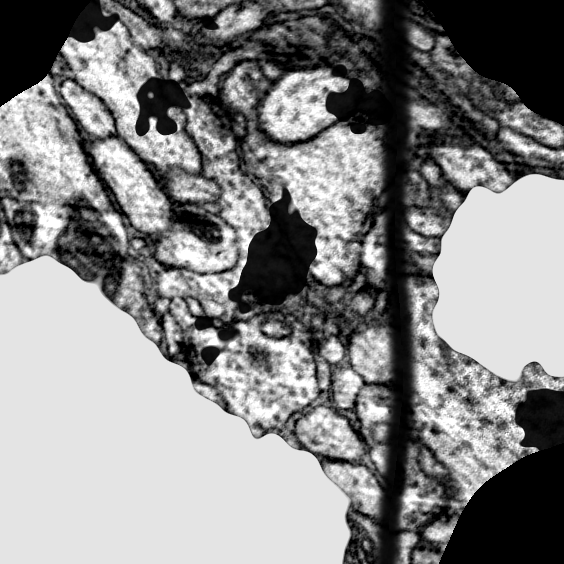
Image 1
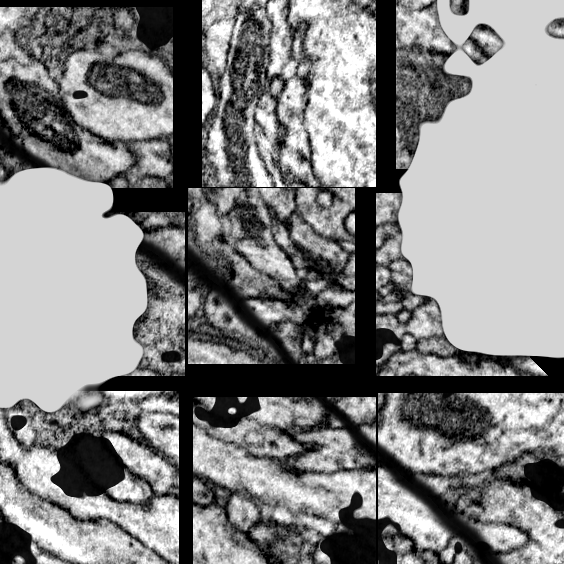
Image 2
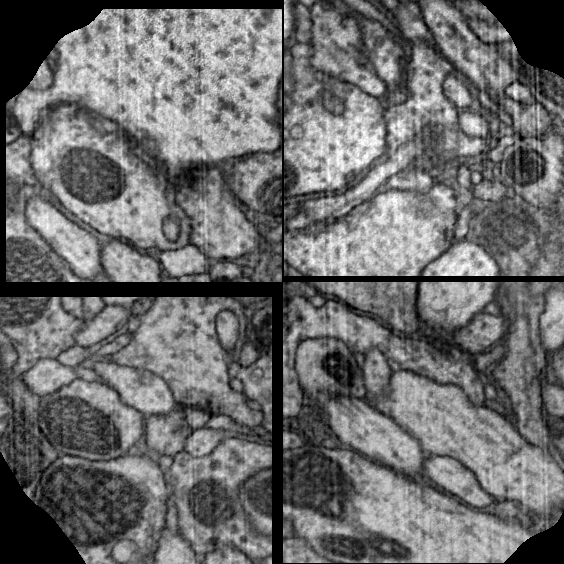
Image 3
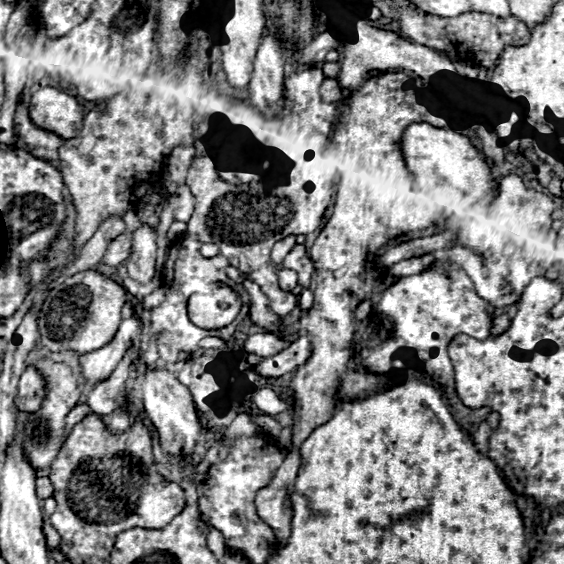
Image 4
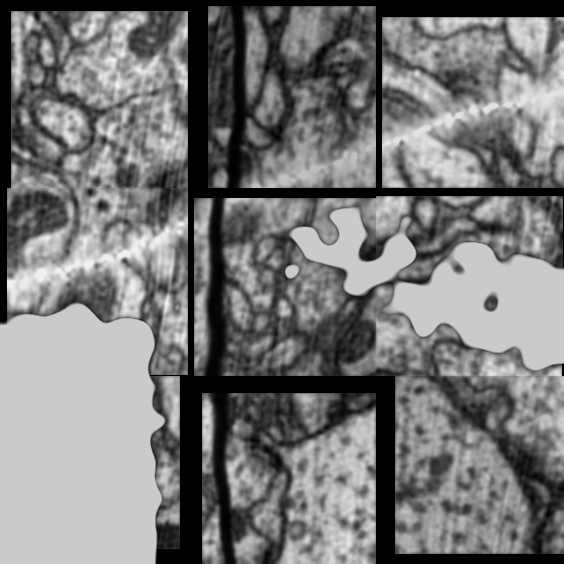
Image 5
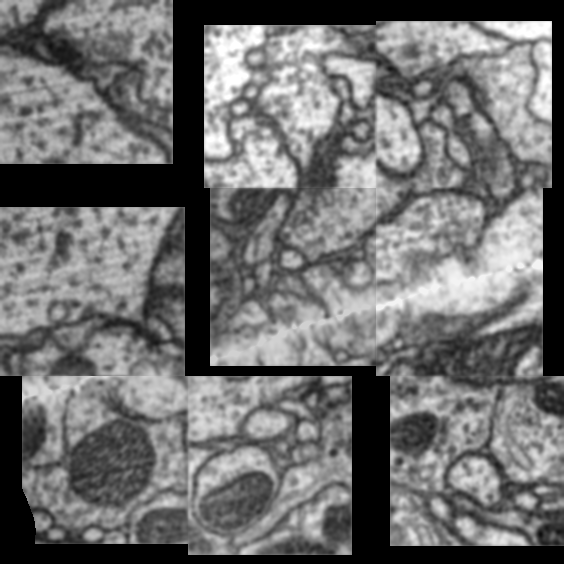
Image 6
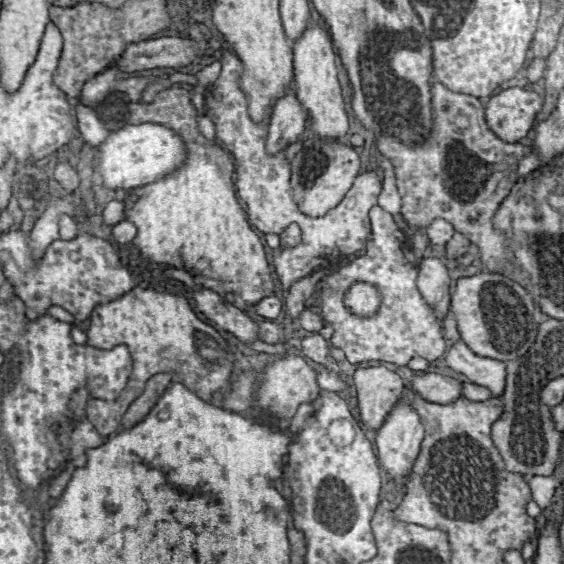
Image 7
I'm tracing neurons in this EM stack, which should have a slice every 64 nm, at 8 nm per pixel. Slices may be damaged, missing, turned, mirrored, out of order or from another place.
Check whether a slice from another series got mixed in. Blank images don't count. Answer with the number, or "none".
2

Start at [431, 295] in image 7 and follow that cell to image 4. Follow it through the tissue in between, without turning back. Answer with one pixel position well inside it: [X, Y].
[141, 263]

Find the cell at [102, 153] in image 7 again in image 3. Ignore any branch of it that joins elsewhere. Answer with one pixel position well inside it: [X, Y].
[455, 289]

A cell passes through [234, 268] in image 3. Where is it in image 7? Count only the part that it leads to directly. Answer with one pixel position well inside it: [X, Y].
[315, 347]

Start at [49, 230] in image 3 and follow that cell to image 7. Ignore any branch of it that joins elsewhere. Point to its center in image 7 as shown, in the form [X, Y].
[398, 440]

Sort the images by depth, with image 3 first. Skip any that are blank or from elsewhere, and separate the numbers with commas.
3, 1, 7, 6, 5, 4

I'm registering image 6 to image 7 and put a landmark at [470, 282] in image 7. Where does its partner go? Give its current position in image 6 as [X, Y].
[265, 463]

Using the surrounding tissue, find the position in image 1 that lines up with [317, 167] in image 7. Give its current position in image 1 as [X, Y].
[189, 232]

